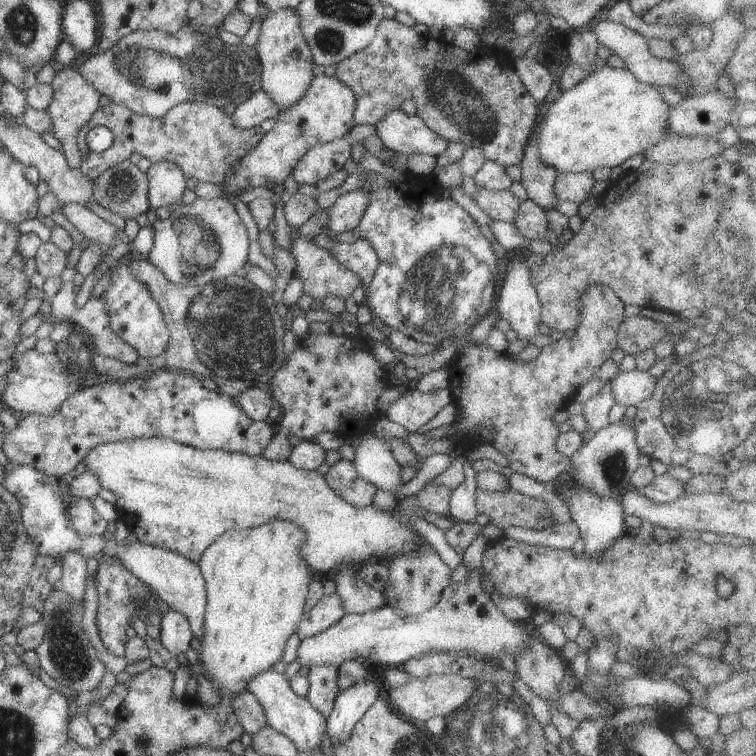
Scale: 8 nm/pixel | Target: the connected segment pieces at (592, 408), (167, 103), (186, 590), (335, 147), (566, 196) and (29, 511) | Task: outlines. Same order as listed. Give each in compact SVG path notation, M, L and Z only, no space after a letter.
M606 380L594 397L582 405L582 414L588 422L588 432L583 436L583 442L588 442L598 430L609 425L609 413L615 405L612 393L612 382Z
M182 27L180 32L174 34L168 34L164 31L134 31L125 37L122 37L113 47L110 47L102 54L94 54L90 56L88 60L78 68L78 72L84 76L84 78L93 84L93 87L102 95L106 95L108 100L115 102L119 105L126 105L132 112L138 113L140 116L148 115L151 117L159 118L164 116L168 109L171 109L174 105L180 103L186 103L188 101L197 103L206 103L207 105L216 105L217 107L228 106L228 104L242 104L250 98L250 95L254 94L257 90L262 89L261 81L262 65L258 51L254 47L246 47L242 45L232 45L224 43L217 38L215 32L206 32L204 30L191 29L190 27Z
M139 541L132 544L121 544L115 555L122 564L137 578L151 587L157 596L170 607L188 618L193 636L200 639L204 636L202 624L207 608L206 584L198 563L187 560L184 556L158 547L148 546Z
M346 137L327 143L318 143L306 151L290 175L298 185L317 186L318 182L345 167L352 150L353 146Z
M588 172L557 174L554 194L558 201L572 201L580 205L590 196L594 183L592 173Z
M7 460L4 466L3 481L1 484L6 491L20 502L22 524L32 544L36 545L36 552L40 556L50 556L55 560L64 558L70 552L80 552L84 558L101 558L101 552L106 546L107 535L96 534L90 536L80 536L76 528L72 526L72 518L66 511L64 498L60 490L60 480L46 472L36 470L28 464L14 464L12 460Z

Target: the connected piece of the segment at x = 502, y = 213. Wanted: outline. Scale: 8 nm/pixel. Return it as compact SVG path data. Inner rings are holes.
M509 189L502 191L476 190L473 200L486 214L496 221L505 221L514 224L516 212L520 210L520 201Z

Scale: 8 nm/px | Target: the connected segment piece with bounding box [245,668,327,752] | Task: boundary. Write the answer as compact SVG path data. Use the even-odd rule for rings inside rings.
M271 668L260 671L248 681L245 688L254 694L264 707L267 724L291 738L300 752L311 751L321 746L322 737L327 730L327 717L318 712L307 697L295 693L284 674L277 673Z

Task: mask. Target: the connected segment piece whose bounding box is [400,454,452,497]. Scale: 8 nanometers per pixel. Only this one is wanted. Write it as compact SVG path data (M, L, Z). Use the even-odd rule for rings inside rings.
M430 454L428 457L418 457L417 460L420 468L410 481L400 486L400 493L404 497L410 497L419 492L425 485L428 485L428 482L432 482L438 474L442 474L452 464L452 457L446 454Z

